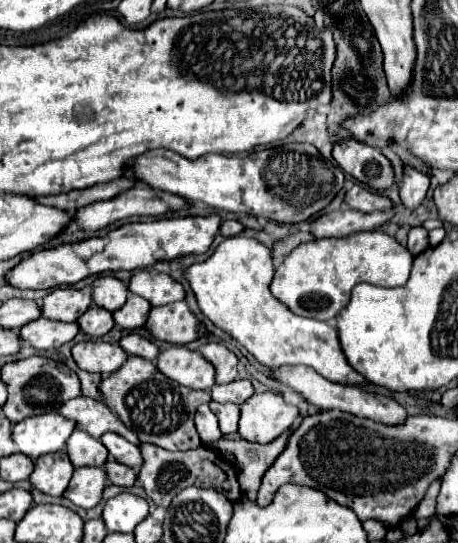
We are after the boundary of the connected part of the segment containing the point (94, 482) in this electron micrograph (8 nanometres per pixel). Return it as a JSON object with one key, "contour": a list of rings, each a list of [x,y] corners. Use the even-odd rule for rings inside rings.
{"contour":[[[76,468],[74,478],[70,480],[70,486],[66,488],[64,496],[72,500],[76,506],[82,508],[94,508],[104,492],[106,486],[106,470],[104,468]]]}

